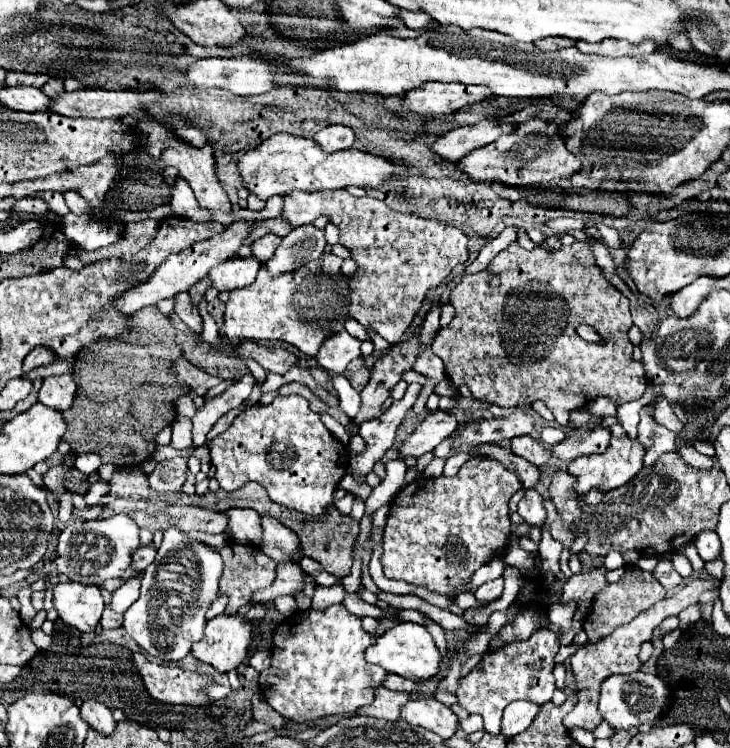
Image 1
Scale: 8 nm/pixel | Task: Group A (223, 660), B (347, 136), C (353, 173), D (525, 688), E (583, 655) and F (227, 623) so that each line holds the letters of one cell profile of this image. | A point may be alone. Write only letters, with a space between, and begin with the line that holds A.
A F
B
C
D
E

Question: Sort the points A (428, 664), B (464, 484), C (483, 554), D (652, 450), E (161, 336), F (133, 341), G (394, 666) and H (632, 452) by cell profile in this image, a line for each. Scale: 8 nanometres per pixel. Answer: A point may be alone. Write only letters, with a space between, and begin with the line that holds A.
A G
B C
D
E F
H

